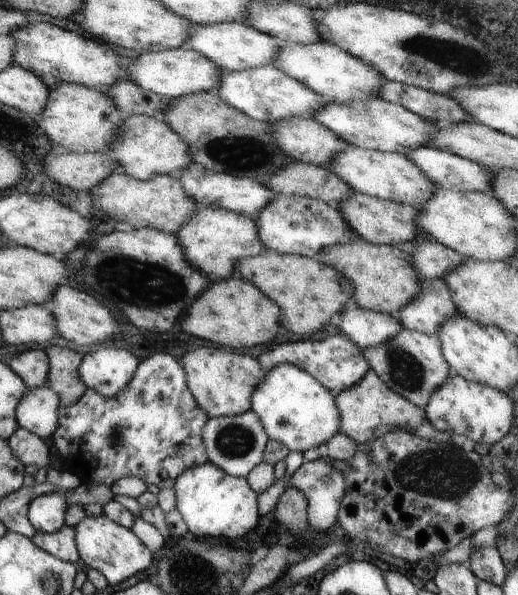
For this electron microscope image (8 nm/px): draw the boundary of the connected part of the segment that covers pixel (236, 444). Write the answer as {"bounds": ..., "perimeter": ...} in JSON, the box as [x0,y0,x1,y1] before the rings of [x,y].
{"bounds":[202,410,270,478],"perimeter":[[[249,410],[238,416],[208,418],[202,429],[202,440],[209,462],[230,476],[245,478],[256,465],[262,462],[265,446],[270,439],[257,414]]]}

